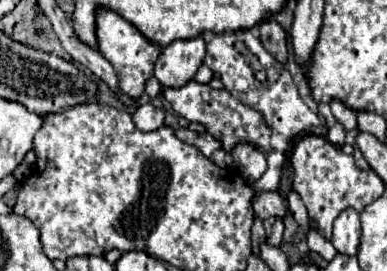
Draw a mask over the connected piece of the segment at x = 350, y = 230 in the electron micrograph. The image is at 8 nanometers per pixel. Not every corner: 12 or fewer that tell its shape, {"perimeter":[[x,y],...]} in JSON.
{"perimeter":[[342,211],[334,221],[332,245],[358,255],[360,215]]}

